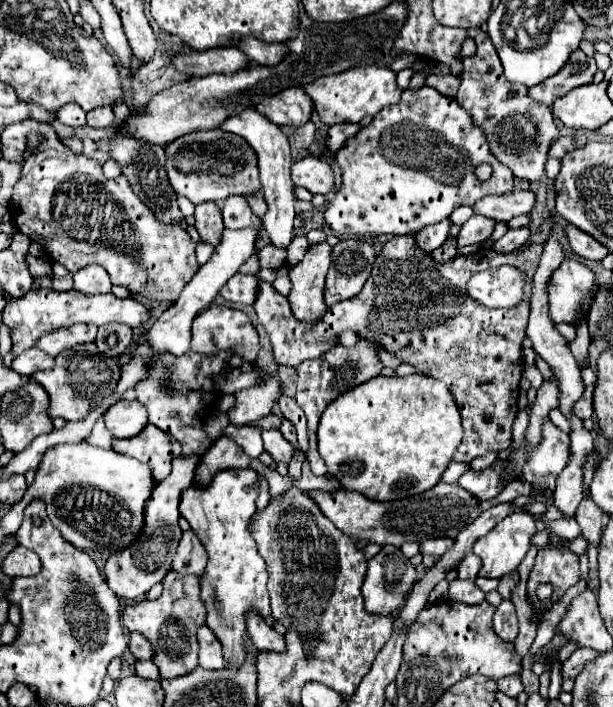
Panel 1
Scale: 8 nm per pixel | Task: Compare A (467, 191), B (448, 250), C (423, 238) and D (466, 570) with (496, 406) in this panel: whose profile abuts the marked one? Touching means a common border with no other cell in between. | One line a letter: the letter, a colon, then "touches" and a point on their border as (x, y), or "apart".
A: touches (401, 234)
B: touches (441, 262)
C: touches (420, 246)
D: apart

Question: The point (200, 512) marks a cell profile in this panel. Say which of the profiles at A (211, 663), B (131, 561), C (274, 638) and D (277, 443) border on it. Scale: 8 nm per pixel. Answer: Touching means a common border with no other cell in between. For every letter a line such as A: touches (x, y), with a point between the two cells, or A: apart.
A: touches (218, 642)
B: touches (180, 499)
C: touches (259, 619)
D: apart

